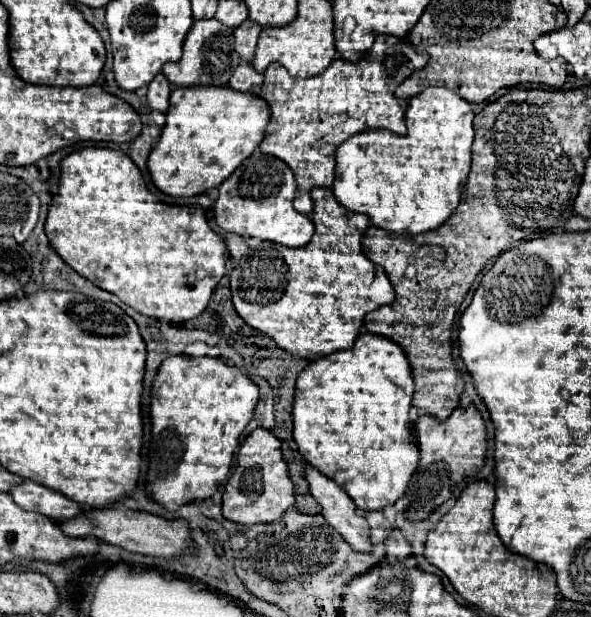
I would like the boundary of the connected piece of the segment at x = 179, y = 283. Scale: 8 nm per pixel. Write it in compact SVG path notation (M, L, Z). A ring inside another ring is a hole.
M82 148L60 160L58 192L52 196L44 232L58 256L80 276L116 294L140 314L174 324L196 318L206 310L228 258L224 240L208 226L202 208L188 212L186 206L154 202L136 164L124 152L110 148Z

